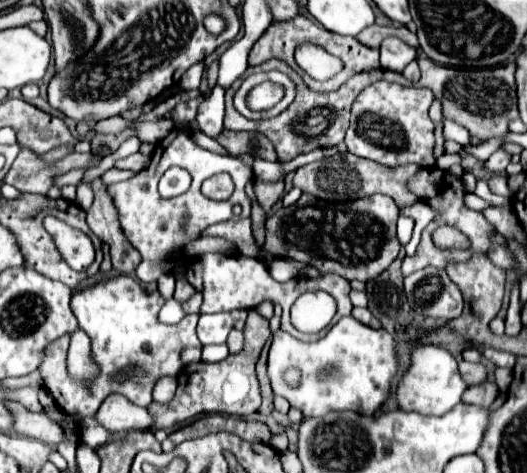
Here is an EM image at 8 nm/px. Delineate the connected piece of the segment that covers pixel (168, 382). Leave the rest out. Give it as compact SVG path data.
M175 377L159 379L159 381L157 381L157 387L153 389L153 401L167 405L167 403L173 399L175 389L177 389L177 379L175 379Z

